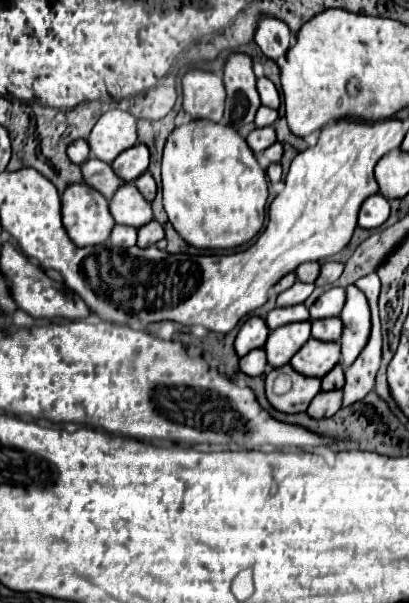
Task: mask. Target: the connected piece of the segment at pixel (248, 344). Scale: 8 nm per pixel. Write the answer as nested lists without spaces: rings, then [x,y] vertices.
[[[251,317],[243,323],[243,327],[237,333],[235,339],[235,351],[239,357],[247,355],[253,349],[261,349],[265,345],[265,339],[269,335],[269,329],[261,317]]]

